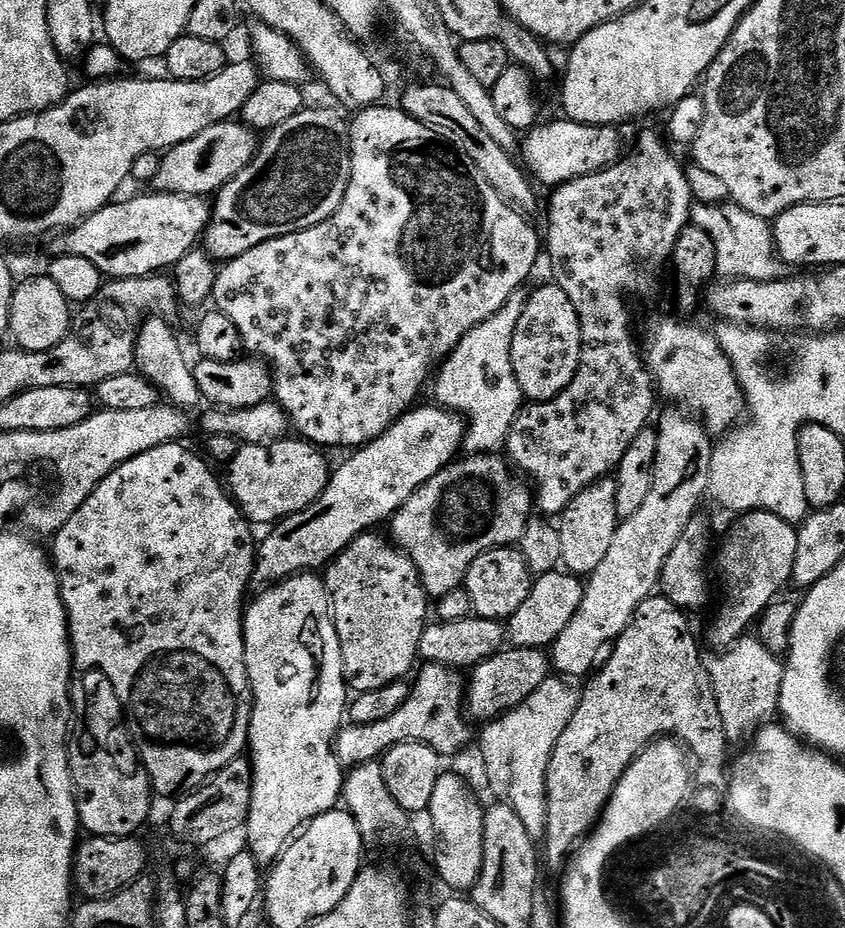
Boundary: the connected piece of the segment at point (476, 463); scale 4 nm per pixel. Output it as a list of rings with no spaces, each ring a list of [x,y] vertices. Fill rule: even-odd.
[[[464,454],[459,458],[447,464],[442,470],[438,470],[438,474],[434,474],[434,478],[430,478],[430,482],[426,482],[420,489],[413,494],[408,501],[404,503],[392,515],[390,527],[392,527],[391,539],[394,541],[397,548],[414,562],[414,566],[420,572],[420,577],[424,583],[424,589],[428,591],[429,597],[439,598],[450,594],[450,590],[461,587],[466,578],[466,574],[470,570],[470,566],[474,562],[474,558],[478,558],[478,554],[486,554],[486,550],[494,550],[495,548],[506,548],[509,546],[519,545],[522,534],[526,530],[528,521],[534,512],[534,496],[530,491],[527,483],[520,484],[521,477],[514,474],[510,467],[509,461],[500,454]]]

